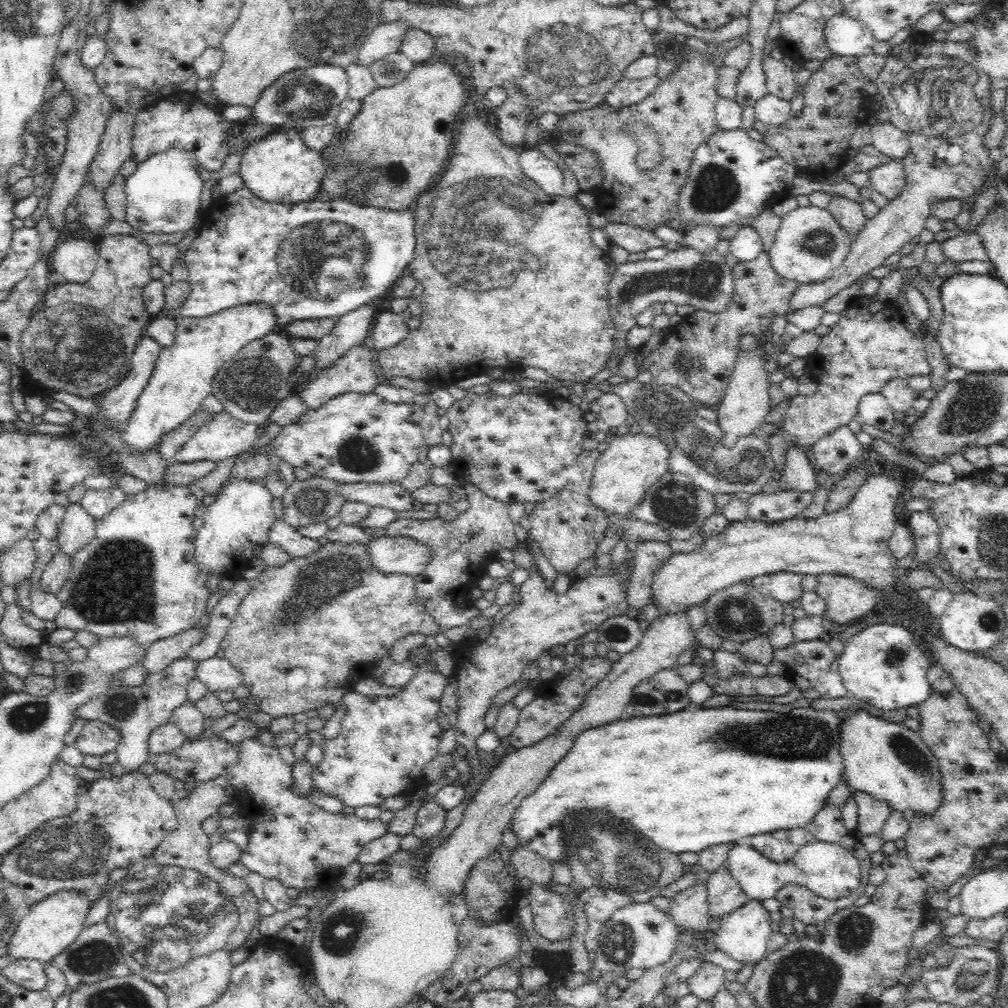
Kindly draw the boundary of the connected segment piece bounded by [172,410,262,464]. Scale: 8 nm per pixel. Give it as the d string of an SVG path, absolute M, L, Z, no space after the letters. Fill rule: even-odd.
M225 410L212 416L212 420L200 426L186 444L182 445L180 452L172 458L172 462L188 464L196 461L223 461L230 456L240 455L252 448L254 441L260 435L262 427L257 424L242 422L232 418Z

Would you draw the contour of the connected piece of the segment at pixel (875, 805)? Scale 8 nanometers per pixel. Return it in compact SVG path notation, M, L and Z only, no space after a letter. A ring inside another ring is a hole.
M853 791L852 796L858 807L857 832L861 835L879 834L892 811L888 803L876 801L864 791Z

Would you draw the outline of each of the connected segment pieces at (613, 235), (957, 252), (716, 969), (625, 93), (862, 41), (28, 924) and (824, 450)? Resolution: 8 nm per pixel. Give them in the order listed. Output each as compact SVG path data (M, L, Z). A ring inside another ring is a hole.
M608 223L604 228L611 243L626 249L630 254L646 253L653 248L665 247L665 243L652 231L620 223Z
M976 231L947 239L941 245L942 254L946 260L954 260L959 263L970 260L979 260L980 262L989 260L981 237Z
M703 961L701 967L687 980L690 992L702 1001L708 1001L725 982L725 970L710 961Z
M657 74L640 80L623 77L608 92L604 101L615 110L632 106L632 104L637 104L637 102L650 96L650 93L656 90L656 86L660 84L660 81Z
M844 14L834 15L824 26L824 40L832 56L866 56L873 53L872 31Z
M62 890L32 904L20 919L14 934L7 942L7 955L11 960L37 960L44 965L76 940L83 927L84 919L92 906L90 897L76 890Z
M841 426L817 441L809 454L813 464L818 464L820 476L829 476L847 473L867 451L868 448L856 439L856 435L847 426Z

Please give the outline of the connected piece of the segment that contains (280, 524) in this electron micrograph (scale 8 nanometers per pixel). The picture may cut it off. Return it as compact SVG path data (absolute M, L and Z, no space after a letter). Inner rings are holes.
M284 519L274 521L269 530L268 542L282 548L291 558L312 555L320 549L317 540L306 538L302 533L298 533L298 529L290 526Z

